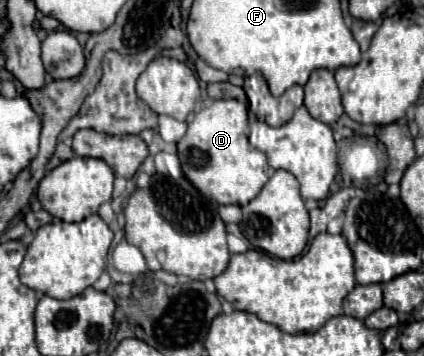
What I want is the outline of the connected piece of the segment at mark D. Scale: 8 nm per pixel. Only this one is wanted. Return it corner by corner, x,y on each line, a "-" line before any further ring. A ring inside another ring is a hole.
200,86
200,98
196,100
193,112
186,120
188,132
178,142
178,158
182,162
184,176
210,200
218,204
244,206
262,190
262,186
276,174
276,170
268,164
264,152
250,146
252,130
248,103
244,106
244,102
239,100
227,100
234,98
210,98
204,92
206,89

